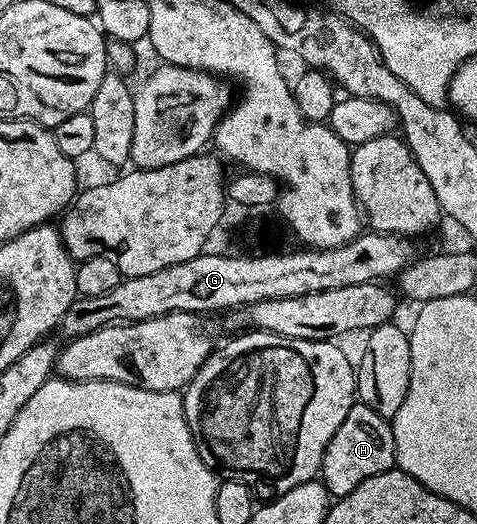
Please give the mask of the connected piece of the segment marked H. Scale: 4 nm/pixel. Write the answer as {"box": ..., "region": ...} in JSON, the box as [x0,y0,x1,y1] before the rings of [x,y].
{"box":[319,401,396,499],"region":[[[357,401],[350,412],[346,412],[346,420],[338,424],[338,432],[330,436],[330,444],[326,444],[324,449],[319,477],[329,495],[338,499],[354,492],[354,488],[358,488],[362,480],[370,480],[370,476],[378,476],[395,466],[396,445],[391,421],[378,416],[378,412],[370,409],[365,402]]]}

